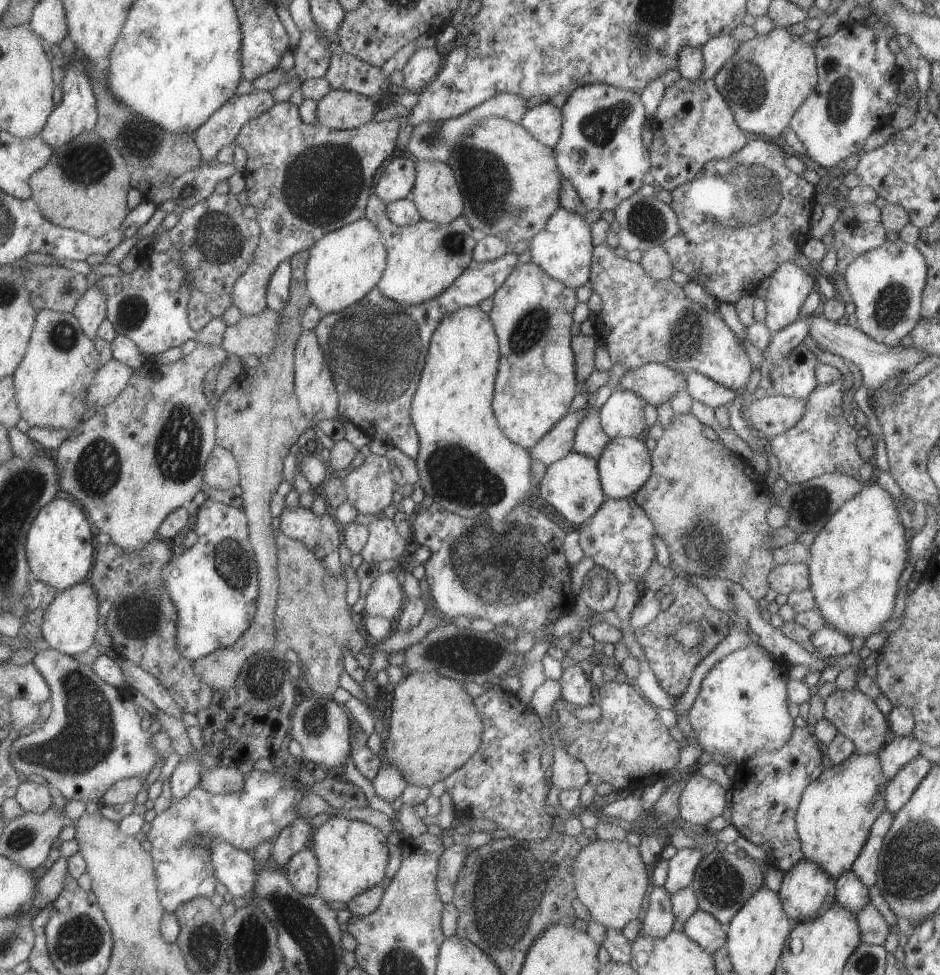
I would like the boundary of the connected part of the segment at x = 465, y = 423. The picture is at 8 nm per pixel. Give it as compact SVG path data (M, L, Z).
M479 305L460 308L436 328L411 403L419 437L419 483L436 505L463 518L486 512L495 521L504 521L534 489L530 452L506 438L493 410L499 359L498 336L489 314Z

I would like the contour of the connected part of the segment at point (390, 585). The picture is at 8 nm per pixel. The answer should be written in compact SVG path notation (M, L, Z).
M398 571L381 573L366 594L364 615L382 617L390 622L398 618L403 610L402 591L402 579Z

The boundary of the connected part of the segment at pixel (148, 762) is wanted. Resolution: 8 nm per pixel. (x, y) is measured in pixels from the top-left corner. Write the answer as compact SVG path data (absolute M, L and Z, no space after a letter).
M47 649L40 651L36 654L33 664L40 674L42 674L42 677L46 680L46 683L50 688L51 696L49 700L52 704L52 713L48 720L46 720L46 722L44 722L38 729L32 731L28 736L20 736L20 738L16 738L16 740L12 742L12 746L10 746L10 756L8 756L8 758L10 758L10 764L14 764L14 768L16 768L16 771L21 777L25 779L31 774L42 776L48 781L49 786L58 789L68 802L79 800L85 803L88 801L97 801L100 803L104 794L107 792L107 789L118 780L128 780L128 778L142 778L142 780L146 780L155 765L164 755L161 755L160 753L162 752L155 748L154 744L151 742L153 737L152 733L149 730L145 731L142 729L137 707L131 699L132 691L130 689L117 689L113 685L107 684L104 680L101 680L98 677L98 674L92 670L90 665L81 664L76 658L58 652L58 650Z

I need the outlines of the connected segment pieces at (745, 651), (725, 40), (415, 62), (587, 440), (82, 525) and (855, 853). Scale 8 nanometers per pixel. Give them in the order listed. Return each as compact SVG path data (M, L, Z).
M750 642L744 648L729 653L723 660L720 660L706 674L702 680L700 692L687 714L696 734L698 744L704 752L709 754L719 753L724 756L730 754L734 762L739 765L758 752L780 751L795 730L794 719L790 715L787 684L791 666L787 661L777 660L770 652L767 652L759 642Z
M731 35L713 37L706 42L701 48L702 54L704 54L704 70L702 70L699 80L714 79L720 68L724 66L724 62L730 60L738 52L740 44L740 41Z
M432 45L427 49L419 49L402 66L404 87L407 92L417 92L430 85L438 76L442 67L442 56Z
M592 405L588 408L588 414L582 418L582 422L576 428L576 438L573 442L573 451L590 456L594 460L600 458L600 454L605 451L611 440L600 428L598 412L599 410Z
M63 494L38 512L26 536L26 553L33 578L61 591L84 582L94 562L95 540L86 517L83 508Z
M853 753L836 766L829 765L802 794L796 810L797 834L805 859L818 864L832 878L852 870L878 816L886 807L887 782L876 754Z

